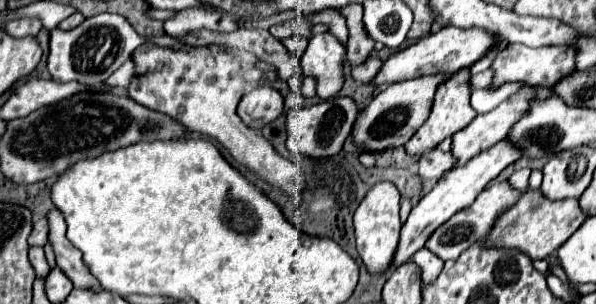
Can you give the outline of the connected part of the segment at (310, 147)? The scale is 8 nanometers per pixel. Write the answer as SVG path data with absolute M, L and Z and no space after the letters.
M335 97L331 101L323 101L313 107L291 111L287 113L287 121L285 121L285 131L287 131L285 147L291 155L301 153L311 159L333 157L341 151L347 135L353 129L355 119L357 119L357 107L355 101L349 97Z

